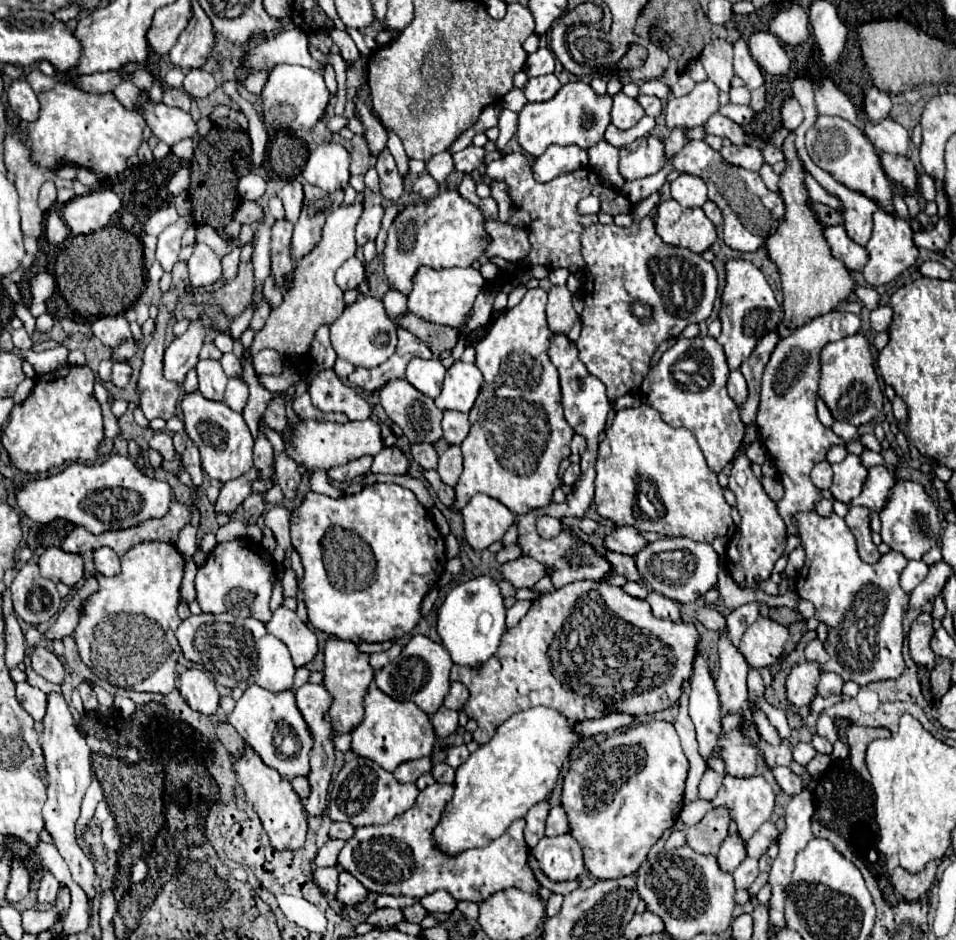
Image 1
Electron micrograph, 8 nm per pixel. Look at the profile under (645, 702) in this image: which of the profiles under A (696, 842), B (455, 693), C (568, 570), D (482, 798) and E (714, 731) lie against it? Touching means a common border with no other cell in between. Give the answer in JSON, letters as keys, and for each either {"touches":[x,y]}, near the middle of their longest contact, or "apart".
{"A":"apart","B":{"touches":[467,690]},"C":{"touches":[578,580]},"D":{"touches":[528,708]},"E":{"touches":[691,664]}}

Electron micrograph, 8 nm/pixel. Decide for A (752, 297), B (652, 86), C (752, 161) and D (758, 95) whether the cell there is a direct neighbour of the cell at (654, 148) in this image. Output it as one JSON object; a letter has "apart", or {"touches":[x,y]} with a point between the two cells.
{"A":"apart","B":"apart","C":"apart","D":"apart"}

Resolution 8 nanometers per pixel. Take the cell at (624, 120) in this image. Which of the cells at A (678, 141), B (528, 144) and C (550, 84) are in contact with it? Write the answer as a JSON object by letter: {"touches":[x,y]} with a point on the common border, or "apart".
{"A":"apart","B":{"touches":[610,110]},"C":"apart"}

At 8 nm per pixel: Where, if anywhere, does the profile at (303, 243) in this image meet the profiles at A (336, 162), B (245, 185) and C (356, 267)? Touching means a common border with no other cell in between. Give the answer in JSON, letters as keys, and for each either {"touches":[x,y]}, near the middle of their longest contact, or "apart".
{"A":{"touches":[322,189]},"B":"apart","C":"apart"}

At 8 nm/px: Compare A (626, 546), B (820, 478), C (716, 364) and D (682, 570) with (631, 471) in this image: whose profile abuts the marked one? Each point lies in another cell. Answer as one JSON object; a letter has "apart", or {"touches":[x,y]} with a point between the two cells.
{"A":{"touches":[629,526]},"B":"apart","C":{"touches":[687,430]},"D":{"touches":[691,538]}}

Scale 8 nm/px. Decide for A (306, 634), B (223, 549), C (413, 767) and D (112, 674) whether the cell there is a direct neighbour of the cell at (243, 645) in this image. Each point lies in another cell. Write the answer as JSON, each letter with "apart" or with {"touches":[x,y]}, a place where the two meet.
{"A":{"touches":[283,644]},"B":{"touches":[249,616]},"C":"apart","D":{"touches":[176,637]}}

